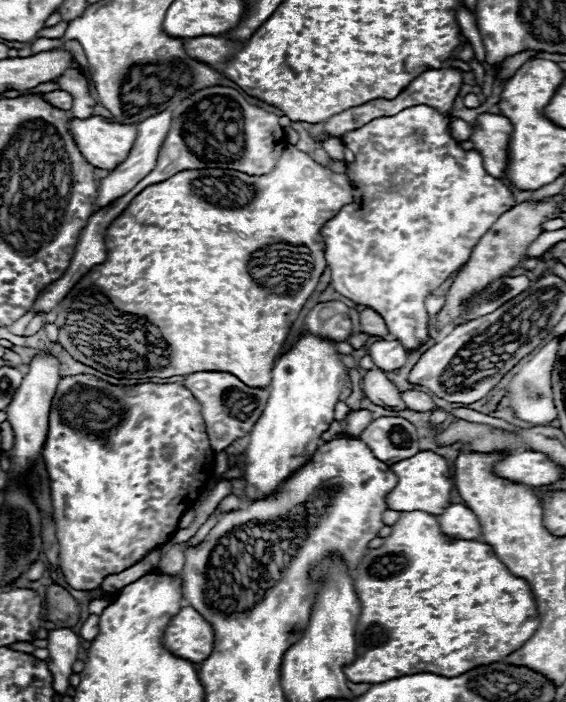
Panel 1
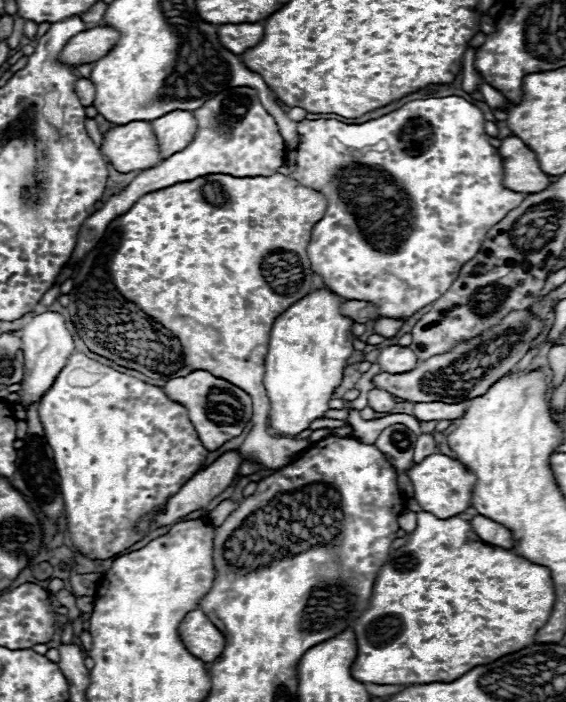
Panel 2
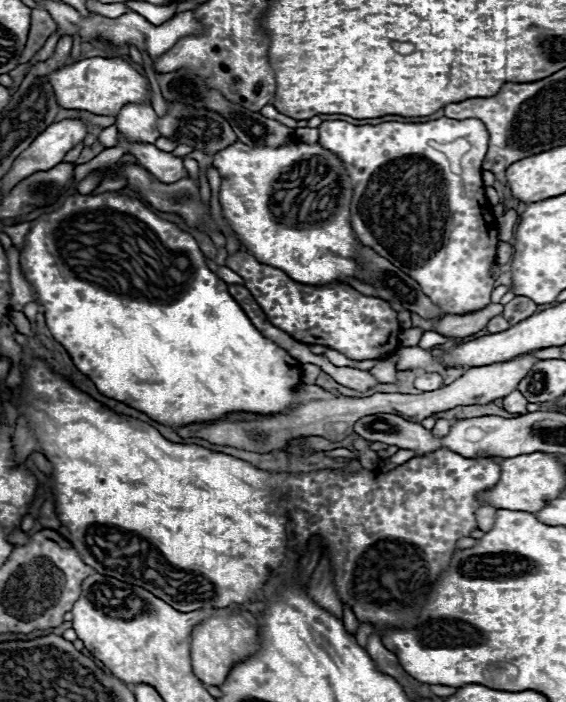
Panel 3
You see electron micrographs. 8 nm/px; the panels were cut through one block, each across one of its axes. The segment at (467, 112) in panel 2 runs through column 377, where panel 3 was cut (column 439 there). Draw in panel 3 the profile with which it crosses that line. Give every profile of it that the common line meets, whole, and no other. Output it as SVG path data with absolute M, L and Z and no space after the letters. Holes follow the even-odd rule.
M438 118L424 124L384 122L378 126L354 126L342 120L328 120L318 126L320 144L334 152L344 164L352 178L352 228L362 244L374 248L382 258L390 260L396 268L412 276L422 292L440 304L444 314L468 314L490 304L494 290L494 278L490 278L490 266L496 258L498 230L496 220L490 212L490 204L484 196L482 184L482 160L488 150L488 132L476 118L452 120ZM464 138L470 148L460 158L460 174L454 174L444 152L432 148L432 142L450 144Z

